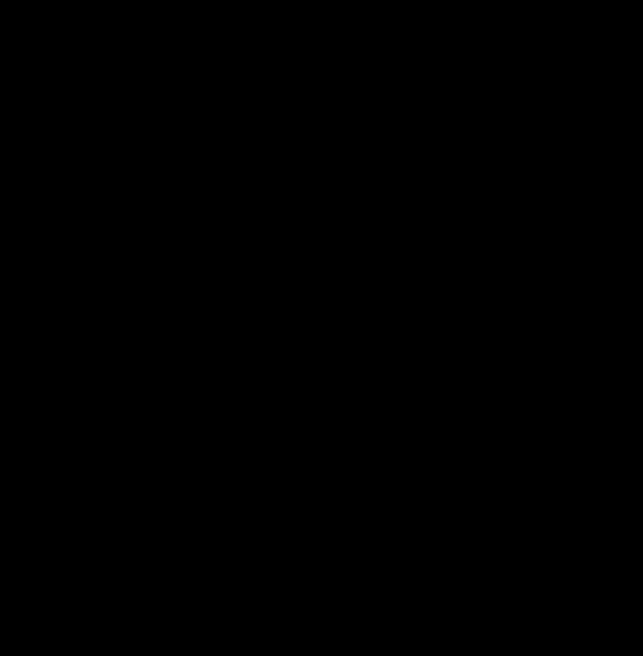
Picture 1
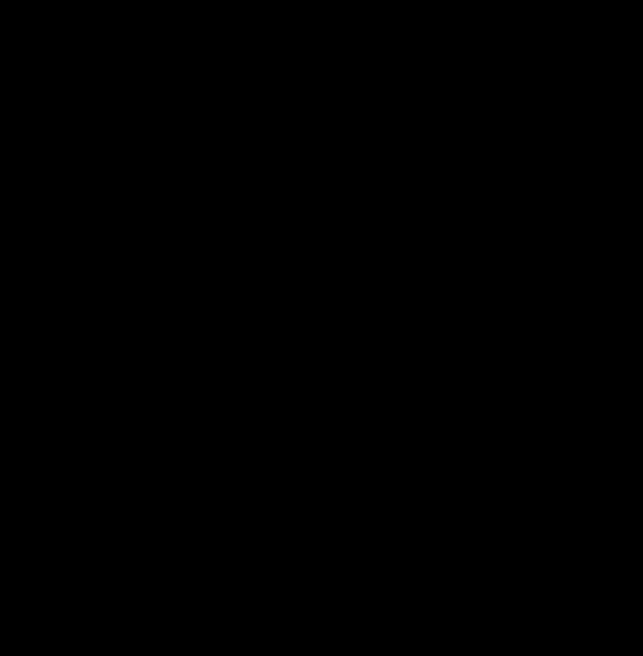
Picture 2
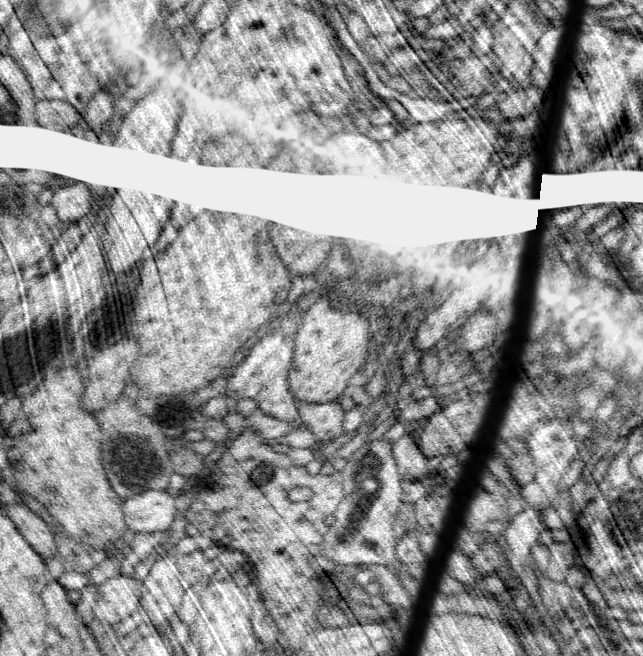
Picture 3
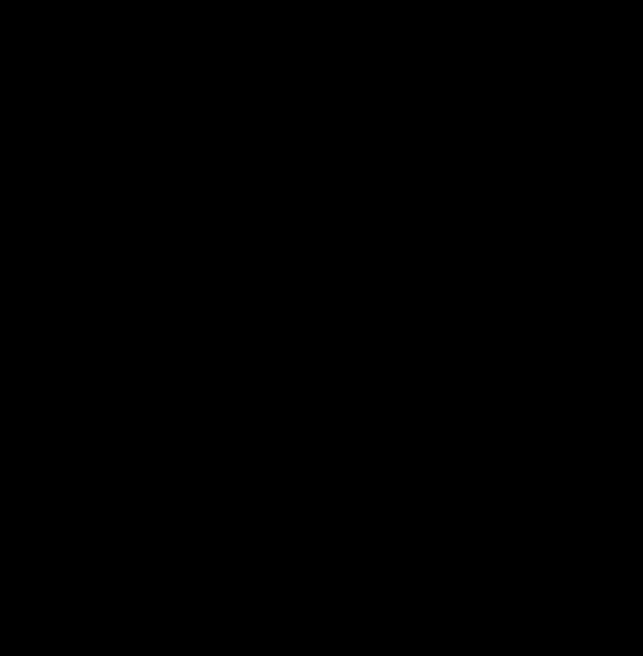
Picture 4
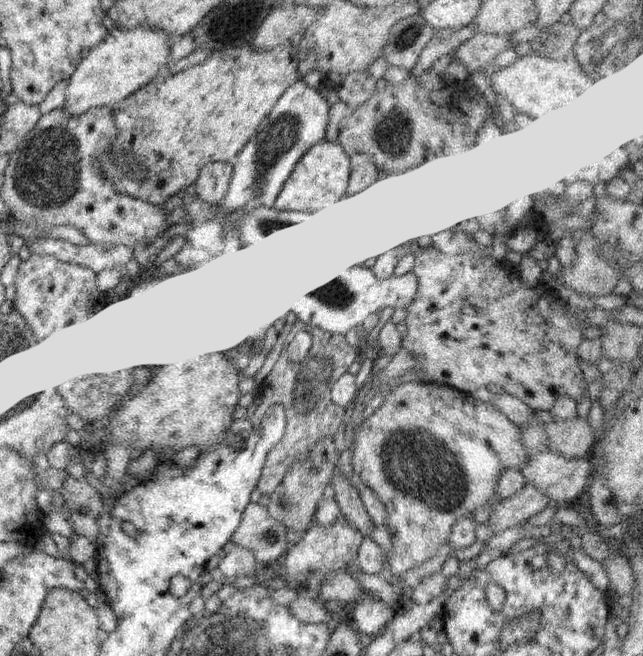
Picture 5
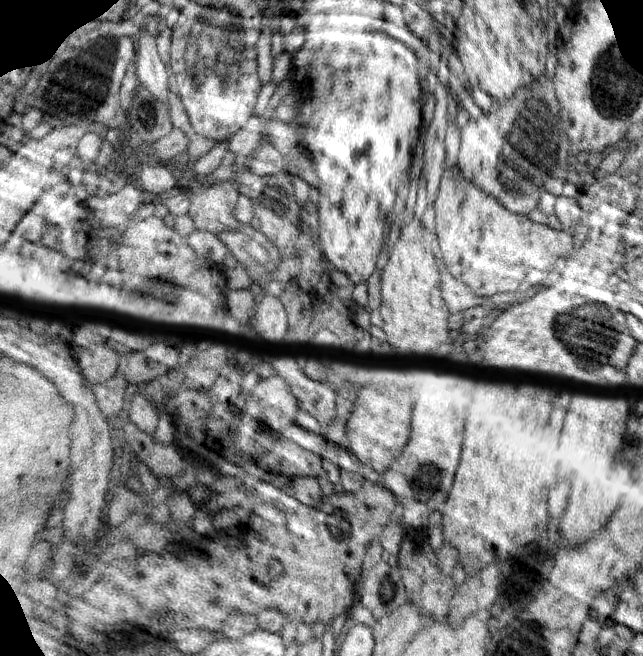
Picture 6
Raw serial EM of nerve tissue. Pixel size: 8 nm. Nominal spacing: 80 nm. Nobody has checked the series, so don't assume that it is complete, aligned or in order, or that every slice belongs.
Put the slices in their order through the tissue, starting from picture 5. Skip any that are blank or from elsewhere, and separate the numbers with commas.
5, 6, 3

